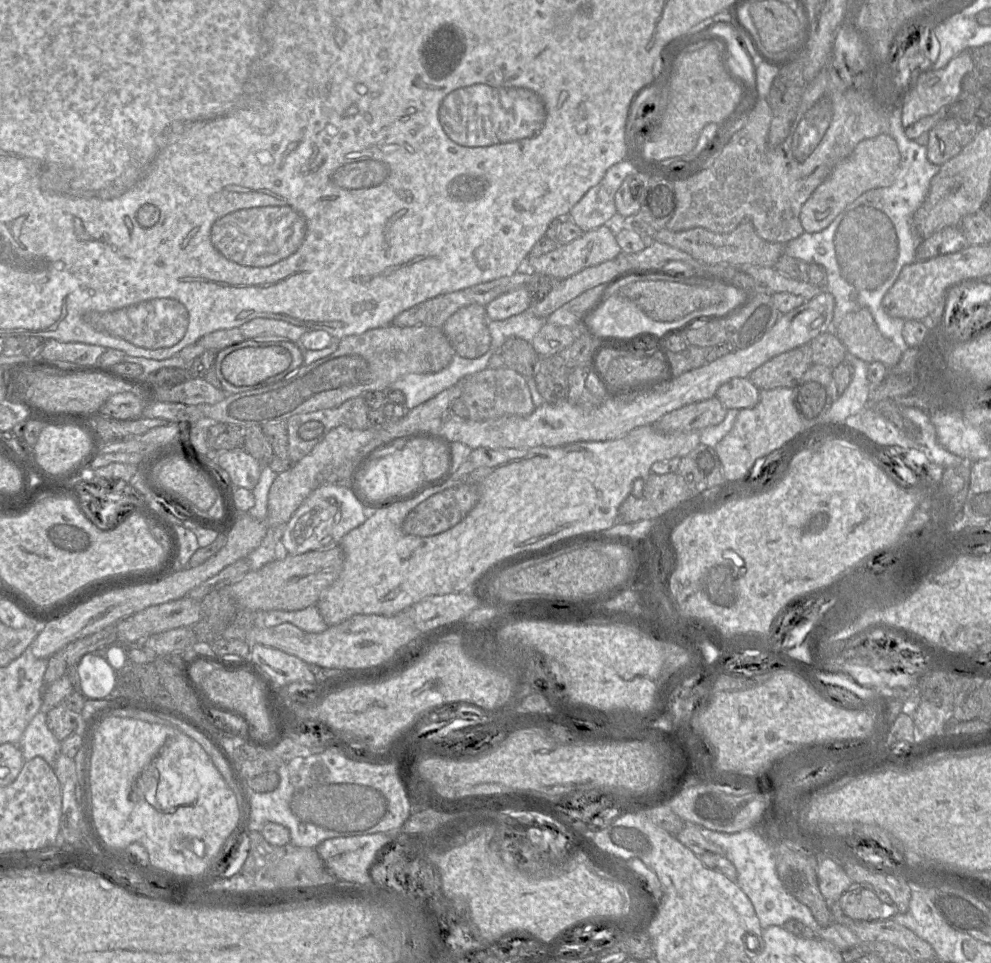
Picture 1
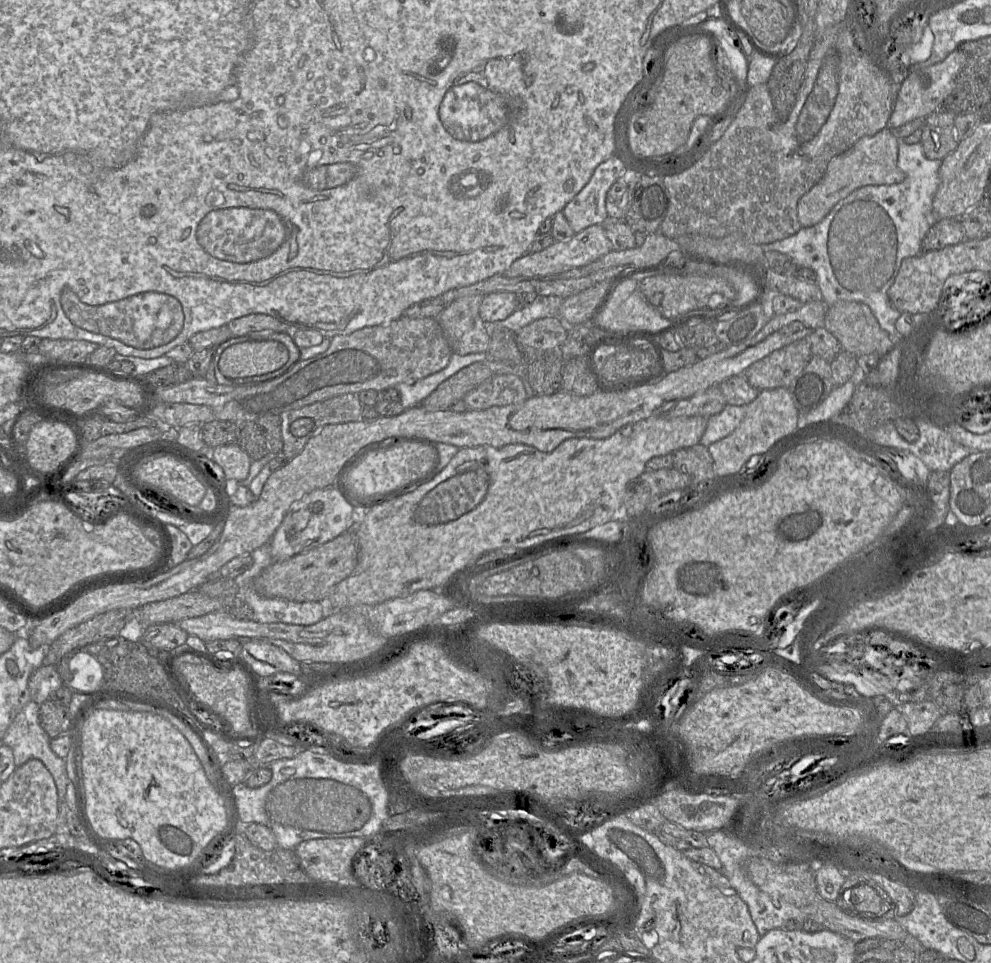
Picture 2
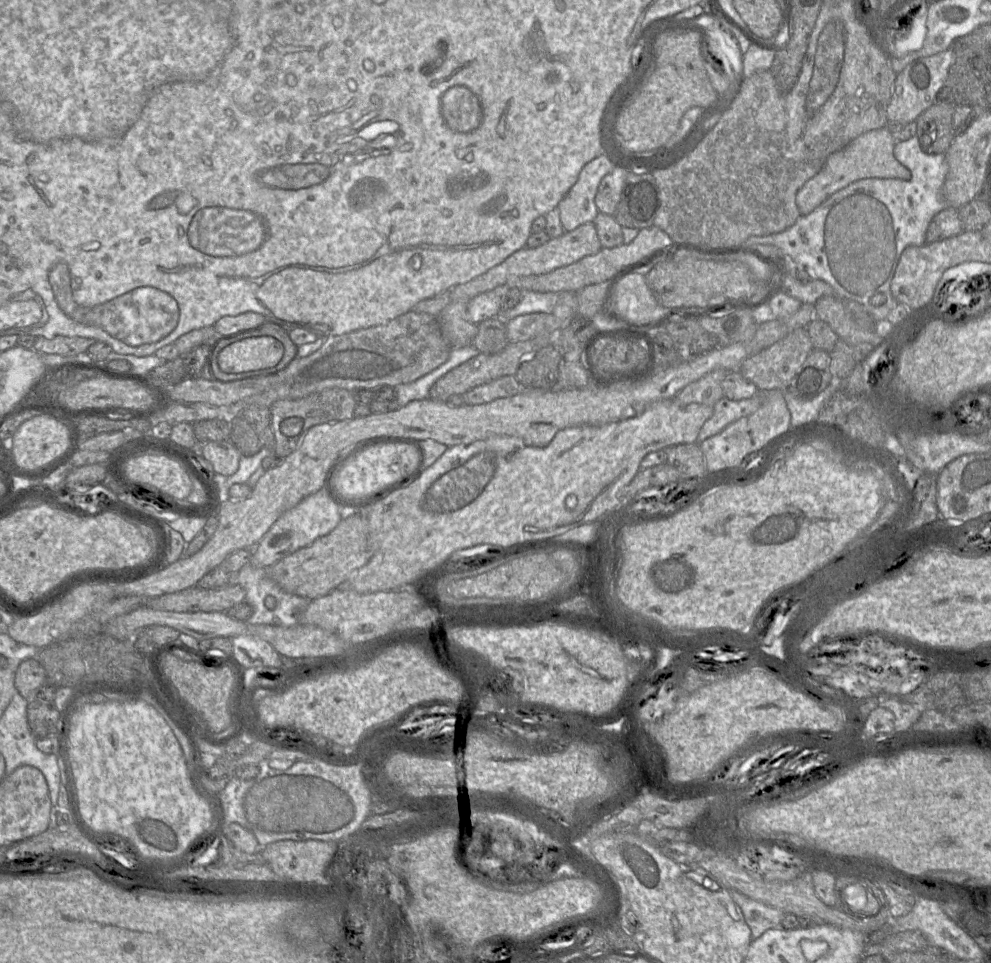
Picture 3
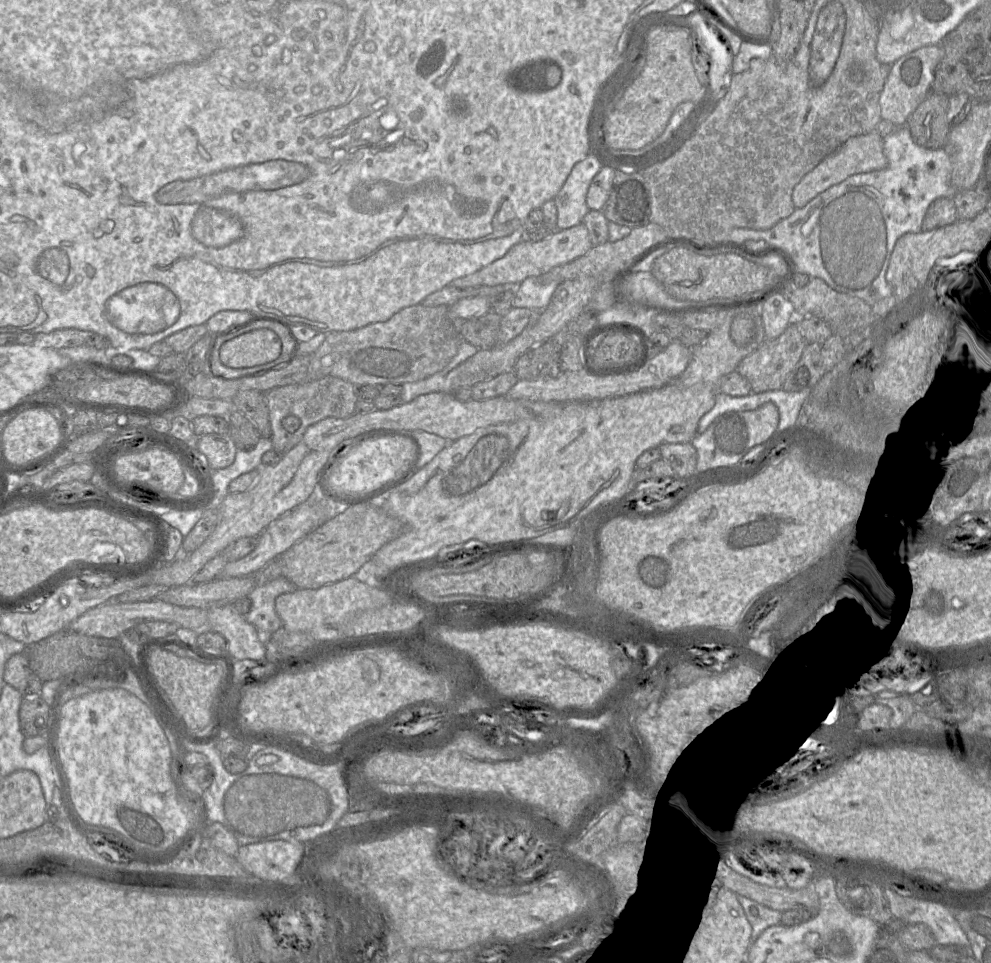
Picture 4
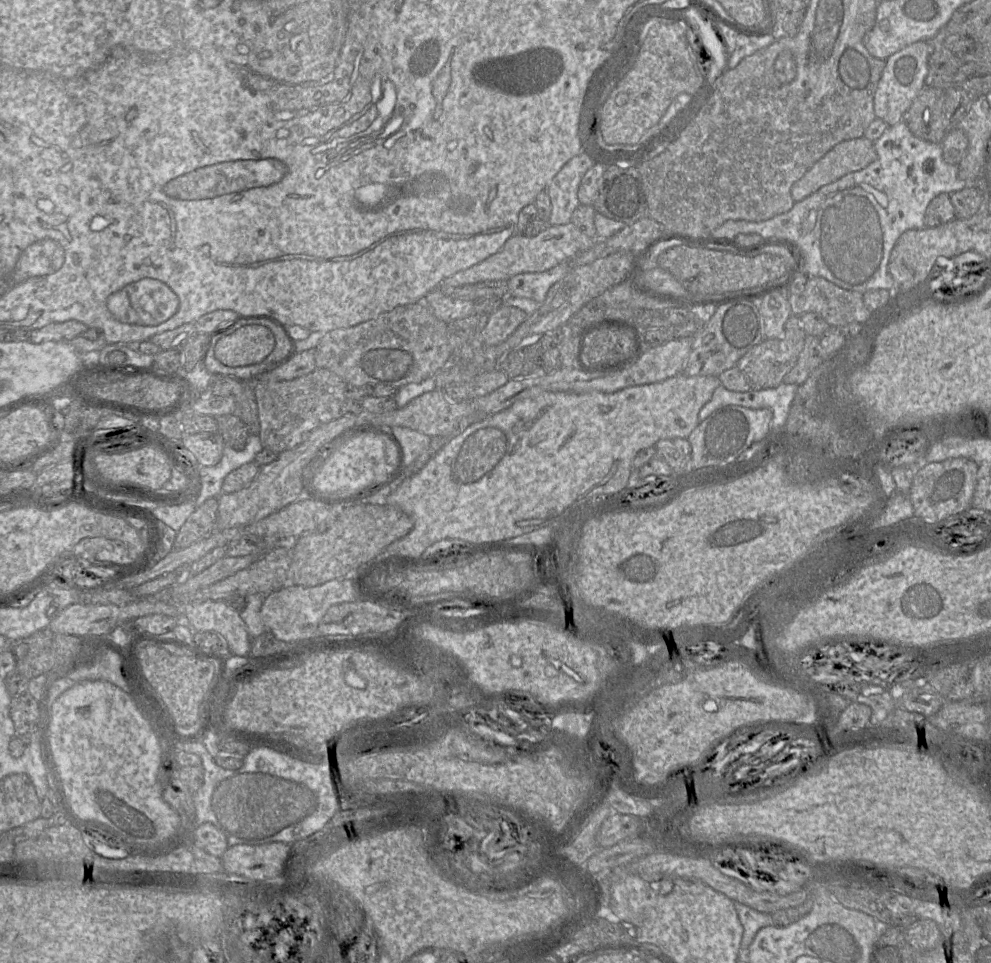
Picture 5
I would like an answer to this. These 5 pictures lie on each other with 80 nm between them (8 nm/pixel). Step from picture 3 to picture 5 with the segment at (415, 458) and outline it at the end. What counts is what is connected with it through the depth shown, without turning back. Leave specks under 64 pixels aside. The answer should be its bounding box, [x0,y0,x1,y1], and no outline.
[314,434,401,495]

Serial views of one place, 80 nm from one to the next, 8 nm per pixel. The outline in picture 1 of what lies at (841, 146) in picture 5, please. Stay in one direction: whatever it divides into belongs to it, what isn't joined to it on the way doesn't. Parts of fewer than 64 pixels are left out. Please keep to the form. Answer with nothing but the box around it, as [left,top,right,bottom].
[800,133,900,233]

